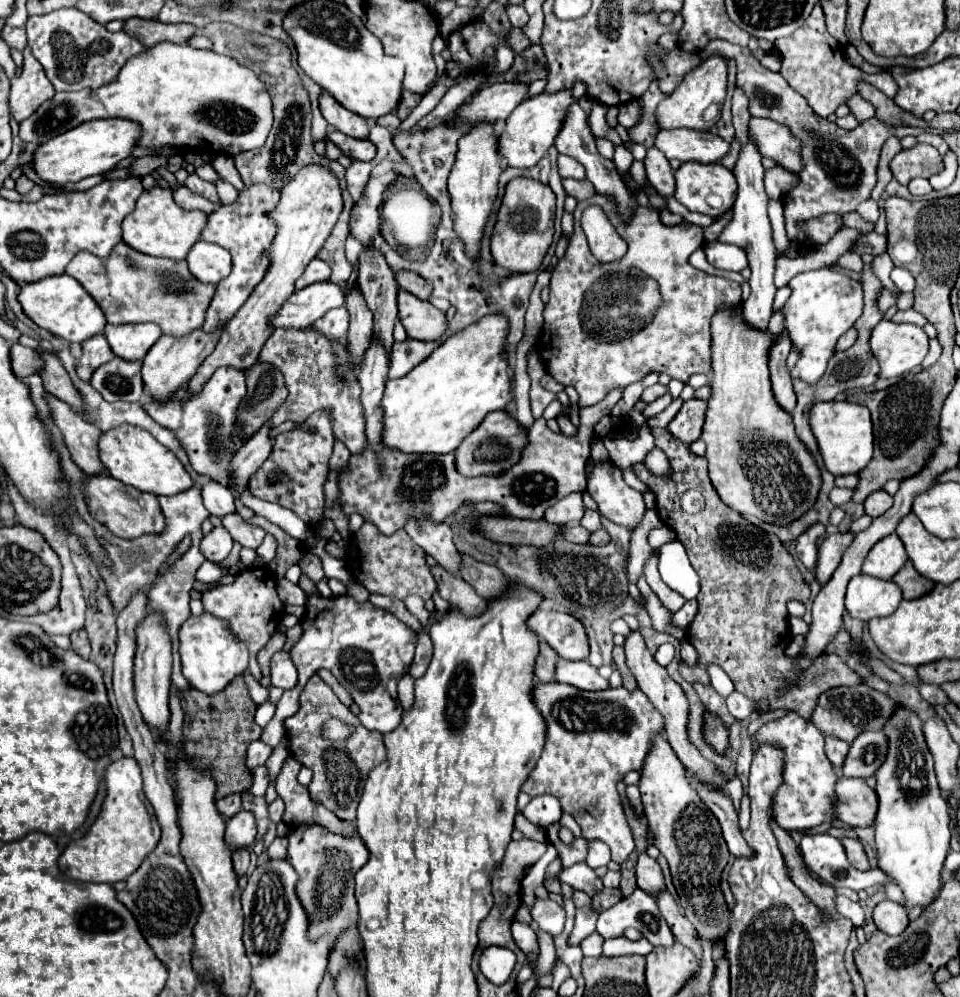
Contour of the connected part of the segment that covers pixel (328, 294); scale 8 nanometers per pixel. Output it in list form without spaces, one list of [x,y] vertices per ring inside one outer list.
[[[317,282],[303,290],[293,292],[279,308],[277,316],[269,320],[271,330],[277,328],[311,328],[325,312],[343,306],[343,288],[333,282]]]

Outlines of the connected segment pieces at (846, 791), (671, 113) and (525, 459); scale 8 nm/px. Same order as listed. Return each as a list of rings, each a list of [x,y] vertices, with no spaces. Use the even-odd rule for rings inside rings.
[[[839,776],[837,780],[837,818],[853,828],[869,828],[877,816],[877,792],[861,778]]]
[[[711,56],[695,70],[691,70],[685,80],[669,94],[655,112],[657,130],[689,128],[689,130],[711,130],[721,116],[721,106],[727,92],[727,60],[721,56]]]
[[[613,388],[613,392],[609,392],[599,404],[581,408],[581,426],[577,438],[551,432],[545,424],[545,418],[535,420],[527,432],[527,446],[521,460],[501,474],[465,478],[457,474],[453,454],[405,454],[397,452],[397,448],[383,448],[383,456],[351,456],[349,472],[341,474],[339,480],[343,512],[347,516],[353,512],[361,514],[387,536],[401,530],[405,520],[413,516],[429,516],[437,522],[443,522],[461,506],[463,500],[493,502],[513,518],[539,520],[549,506],[559,502],[569,492],[585,490],[585,466],[589,458],[593,424],[607,416],[621,396],[623,388]],[[379,462],[383,464],[383,474],[379,472]]]

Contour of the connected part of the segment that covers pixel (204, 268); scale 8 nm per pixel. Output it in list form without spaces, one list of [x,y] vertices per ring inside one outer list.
[[[195,242],[187,254],[189,272],[203,284],[217,284],[231,272],[231,254],[211,242]]]

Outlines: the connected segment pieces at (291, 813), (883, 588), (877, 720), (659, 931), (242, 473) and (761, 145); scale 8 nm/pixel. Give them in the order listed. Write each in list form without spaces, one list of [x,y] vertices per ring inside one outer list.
[[[289,756],[277,776],[277,794],[285,802],[285,816],[283,820],[289,824],[289,828],[297,828],[301,824],[319,824],[329,828],[337,834],[353,834],[353,828],[345,826],[333,812],[329,812],[325,806],[313,802],[307,788],[297,782],[297,774],[301,770],[301,764]]]
[[[857,574],[851,578],[845,596],[845,608],[851,618],[871,620],[891,616],[901,602],[901,590],[891,580]]]
[[[851,686],[851,688],[835,688],[835,690],[827,690],[819,696],[817,708],[813,712],[813,724],[827,736],[837,736],[839,740],[845,742],[853,742],[861,732],[867,730],[883,730],[885,722],[889,722],[889,716],[893,716],[893,712],[897,712],[897,708],[903,708],[897,700],[893,700],[891,696],[877,692],[869,686]]]
[[[639,888],[613,908],[601,912],[597,920],[597,932],[603,938],[623,936],[623,930],[629,926],[639,928],[653,946],[671,948],[675,944],[669,926],[661,920],[661,912],[657,912],[657,902]]]
[[[265,424],[265,428],[261,428],[261,432],[257,432],[257,436],[253,436],[253,440],[245,440],[245,444],[241,444],[241,448],[237,450],[237,454],[231,462],[231,472],[233,472],[233,482],[235,482],[233,488],[235,490],[247,488],[249,476],[271,454],[273,438],[269,436],[269,432],[271,432],[271,424]]]
[[[751,118],[749,136],[755,138],[757,148],[763,156],[775,158],[779,162],[779,166],[783,166],[791,172],[801,172],[801,168],[803,168],[801,142],[789,132],[789,128],[773,122],[773,120]]]

